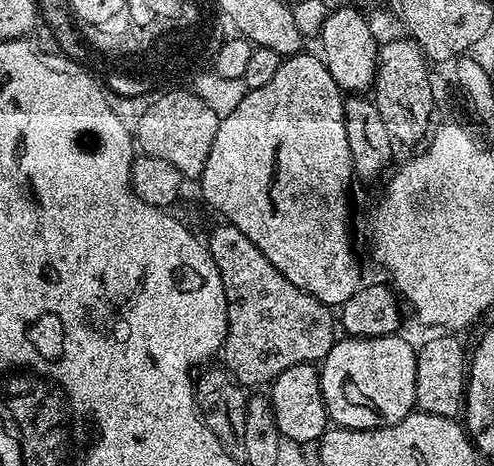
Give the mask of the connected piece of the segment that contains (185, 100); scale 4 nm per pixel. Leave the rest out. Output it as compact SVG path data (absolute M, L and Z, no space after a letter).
M166 89L157 97L159 99L152 100L143 109L142 116L138 119L138 131L136 127L137 150L148 157L160 157L160 161L168 161L168 165L172 165L172 169L180 169L183 180L197 180L208 161L208 153L212 153L212 141L216 141L219 119L216 113L190 89Z

